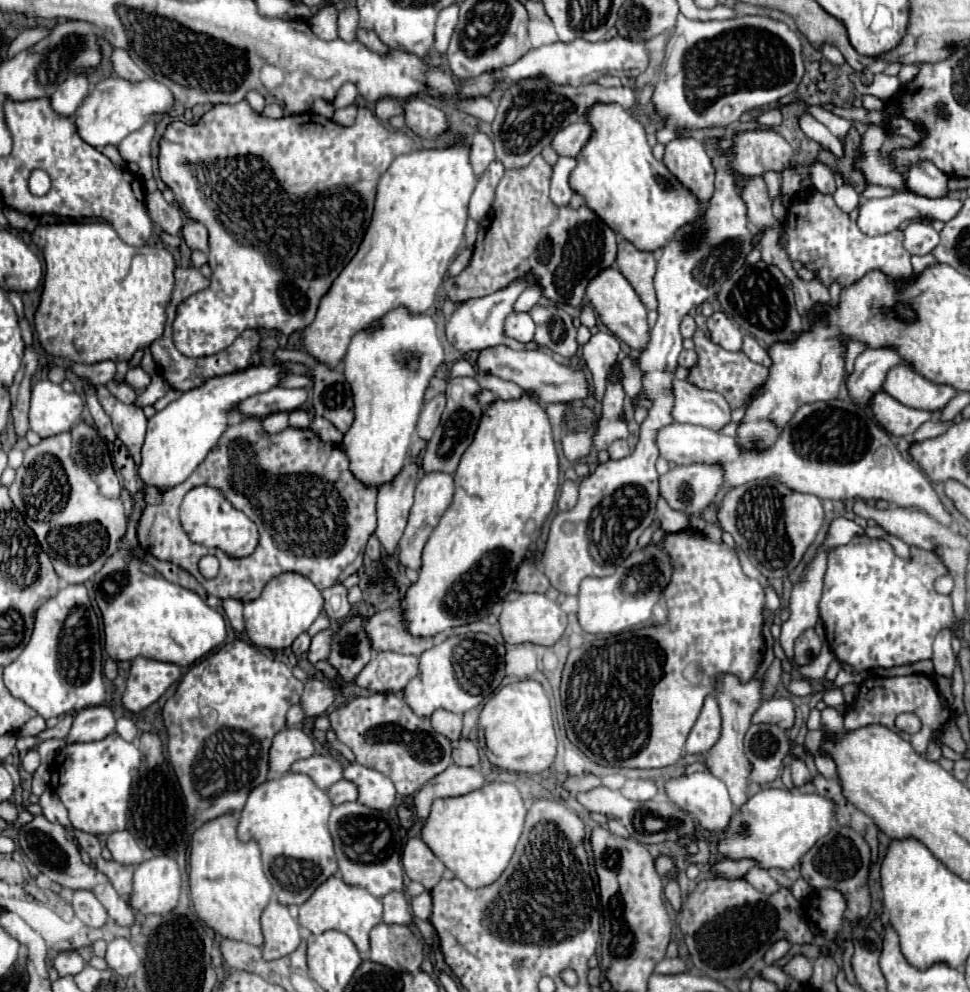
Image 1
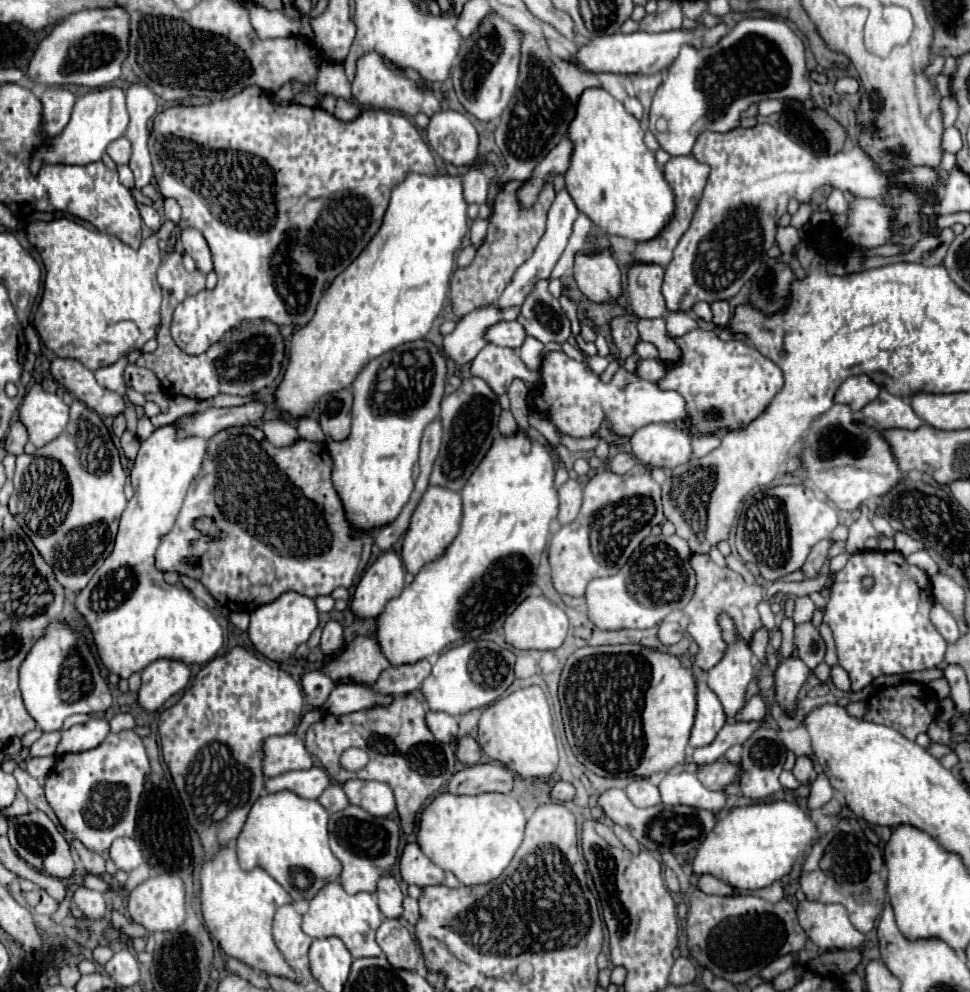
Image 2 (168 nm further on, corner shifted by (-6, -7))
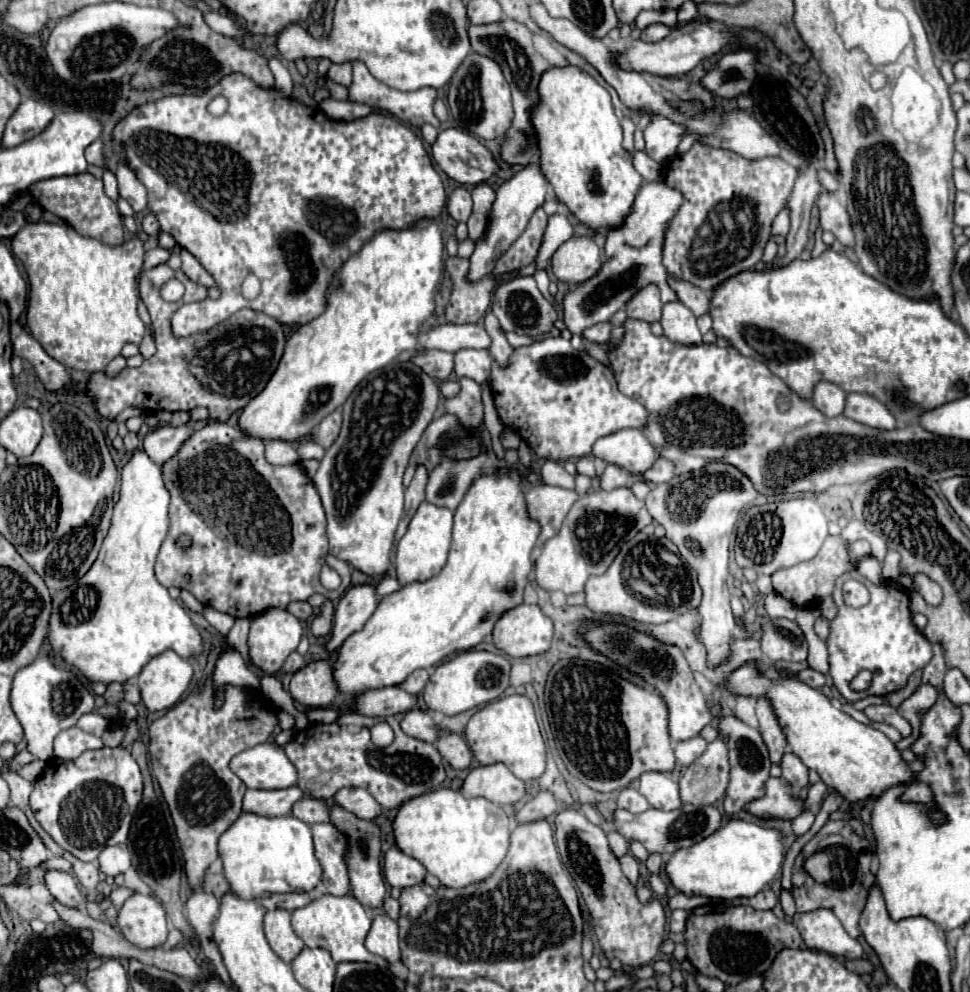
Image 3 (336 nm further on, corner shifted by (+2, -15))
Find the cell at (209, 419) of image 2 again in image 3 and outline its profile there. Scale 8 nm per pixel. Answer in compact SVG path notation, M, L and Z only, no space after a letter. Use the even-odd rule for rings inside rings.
M187 422L183 426L159 426L157 430L149 432L143 440L143 450L147 450L147 454L151 456L153 462L163 464L167 460L171 460L179 448L191 438L191 434L195 432L193 422Z

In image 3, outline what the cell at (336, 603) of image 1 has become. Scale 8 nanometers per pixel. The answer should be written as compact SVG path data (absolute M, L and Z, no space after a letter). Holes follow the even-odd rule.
M291 602L291 604L287 606L287 610L289 610L293 616L297 616L299 620L307 620L309 616L313 616L313 608L311 608L309 602Z

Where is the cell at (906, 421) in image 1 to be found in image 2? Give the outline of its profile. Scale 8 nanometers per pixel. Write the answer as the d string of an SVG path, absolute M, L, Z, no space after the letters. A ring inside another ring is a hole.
M885 388L879 390L879 396L873 402L861 408L861 416L885 430L887 428L915 430L923 424L907 400L899 396L891 396Z

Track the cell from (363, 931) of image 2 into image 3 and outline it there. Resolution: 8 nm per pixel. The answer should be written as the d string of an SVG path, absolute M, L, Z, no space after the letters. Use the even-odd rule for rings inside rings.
M325 894L311 904L297 908L291 918L291 926L295 934L305 942L309 948L325 948L331 952L335 962L371 962L377 966L385 966L387 962L375 954L371 954L365 948L365 936L371 928L371 916L369 912L355 900L355 896L341 896L335 898L331 894Z

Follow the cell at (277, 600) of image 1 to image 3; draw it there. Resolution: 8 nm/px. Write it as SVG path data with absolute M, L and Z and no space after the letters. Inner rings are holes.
M269 608L251 620L249 656L251 662L267 674L275 674L287 656L297 648L303 636L303 624L291 612Z

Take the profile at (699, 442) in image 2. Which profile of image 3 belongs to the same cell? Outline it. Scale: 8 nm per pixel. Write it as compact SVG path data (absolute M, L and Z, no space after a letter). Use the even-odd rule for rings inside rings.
M659 458L653 468L649 468L645 472L645 480L651 482L651 484L659 484L659 482L667 482L675 476L675 464L671 460L665 460L665 458Z

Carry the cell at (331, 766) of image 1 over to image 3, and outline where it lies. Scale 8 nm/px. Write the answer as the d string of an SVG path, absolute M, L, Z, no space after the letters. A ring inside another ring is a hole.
M299 786L283 790L247 790L243 798L243 810L265 816L285 816L291 814L293 804L297 804L303 796L305 794Z

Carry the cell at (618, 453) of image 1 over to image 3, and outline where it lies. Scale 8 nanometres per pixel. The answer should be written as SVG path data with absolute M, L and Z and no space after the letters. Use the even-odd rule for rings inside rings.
M607 464L603 476L601 476L601 488L603 490L613 490L613 488L619 488L619 486L627 486L629 484L629 472L615 466L615 464Z

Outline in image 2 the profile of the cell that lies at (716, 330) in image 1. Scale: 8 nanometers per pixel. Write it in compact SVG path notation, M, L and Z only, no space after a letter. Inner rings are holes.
M719 300L711 304L711 312L713 312L713 322L719 326L727 326L729 318L731 318L731 306L727 300Z

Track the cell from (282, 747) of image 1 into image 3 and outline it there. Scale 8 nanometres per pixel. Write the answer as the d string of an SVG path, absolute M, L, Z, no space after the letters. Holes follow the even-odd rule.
M273 742L243 750L231 760L231 770L253 790L275 790L297 784L297 770Z

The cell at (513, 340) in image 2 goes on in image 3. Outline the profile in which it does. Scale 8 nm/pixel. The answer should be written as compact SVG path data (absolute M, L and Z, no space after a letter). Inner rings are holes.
M441 324L431 328L429 332L419 334L419 346L437 348L445 352L459 352L463 348L489 350L491 336L479 324Z

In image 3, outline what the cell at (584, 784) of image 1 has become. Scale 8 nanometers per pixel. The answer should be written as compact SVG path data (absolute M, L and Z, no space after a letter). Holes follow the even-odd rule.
M539 792L517 812L517 822L533 822L533 820L549 818L555 816L555 812L559 812L557 798L551 792Z

